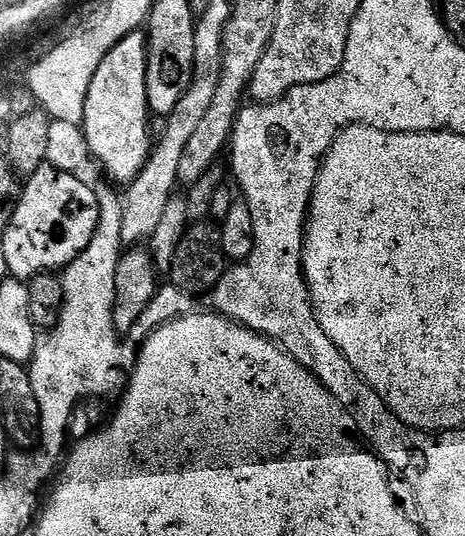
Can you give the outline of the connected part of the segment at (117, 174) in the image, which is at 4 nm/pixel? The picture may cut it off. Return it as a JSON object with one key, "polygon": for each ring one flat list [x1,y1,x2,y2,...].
{"polygon":[[137,30,122,38,104,56,104,60,88,82,88,89,82,96,84,101,84,122,82,121,83,138,88,143,91,159,104,167,104,172,112,180,117,180,121,186,127,185,136,179,144,164,147,163,150,153,148,144,148,95,146,94,146,70,148,69,148,49,146,36,143,31]]}

